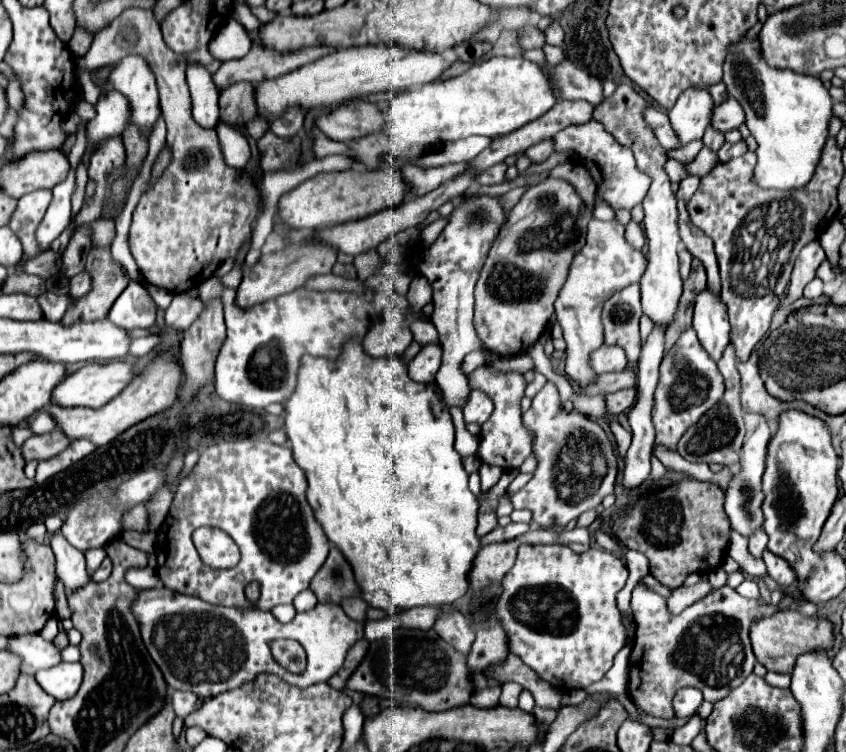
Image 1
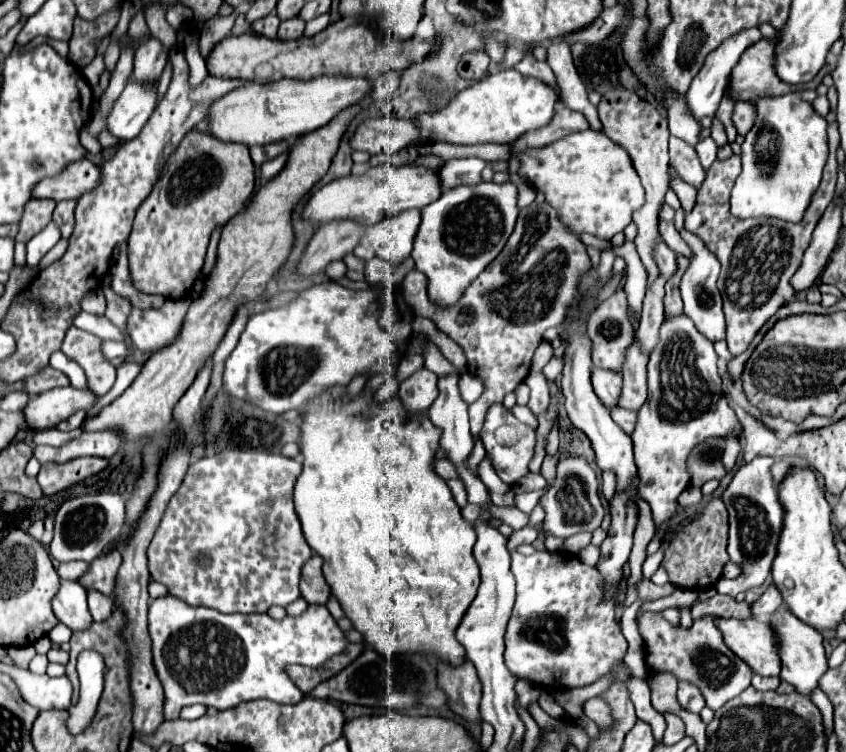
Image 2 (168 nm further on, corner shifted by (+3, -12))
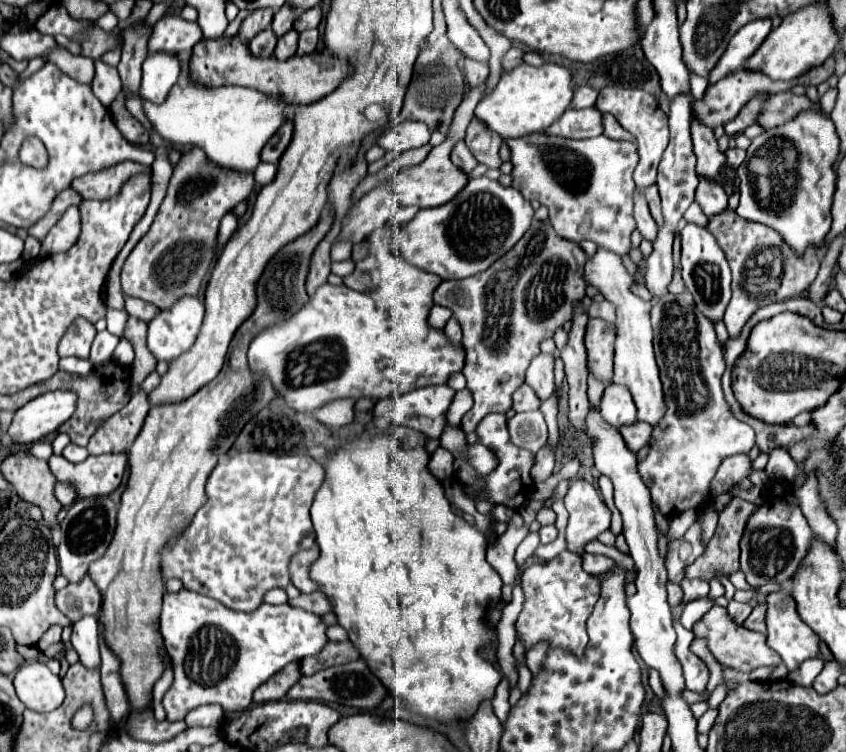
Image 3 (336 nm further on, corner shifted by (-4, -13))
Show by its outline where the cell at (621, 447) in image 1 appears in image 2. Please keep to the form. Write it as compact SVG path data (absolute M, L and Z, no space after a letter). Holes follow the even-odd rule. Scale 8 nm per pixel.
M603 472L601 478L603 478L601 480L601 492L609 500L617 488L617 476L615 476L615 472Z

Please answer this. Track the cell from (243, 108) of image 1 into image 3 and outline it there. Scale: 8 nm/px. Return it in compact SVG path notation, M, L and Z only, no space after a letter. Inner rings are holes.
M196 147L190 149L188 153L184 153L184 157L180 159L180 163L174 169L174 175L168 183L168 193L158 209L158 215L156 215L150 231L138 241L138 245L132 249L132 253L128 255L128 259L122 267L124 295L138 297L146 303L156 305L158 309L170 309L184 295L196 297L200 283L214 261L220 219L226 215L226 211L234 209L240 201L248 199L252 189L254 189L252 175L240 175L234 171L226 171L220 165L210 163L208 157L204 157L204 151L200 151Z

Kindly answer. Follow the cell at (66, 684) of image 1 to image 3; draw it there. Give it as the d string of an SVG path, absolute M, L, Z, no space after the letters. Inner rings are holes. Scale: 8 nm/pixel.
M24 663L14 675L14 687L18 699L32 711L44 713L62 705L64 687L58 675L54 675L44 663Z

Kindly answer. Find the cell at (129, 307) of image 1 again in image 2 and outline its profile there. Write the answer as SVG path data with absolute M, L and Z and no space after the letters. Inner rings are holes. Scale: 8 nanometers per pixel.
M191 298L167 300L157 310L141 310L133 306L125 326L133 348L141 352L157 352L157 348L165 348L165 344L177 336L177 328L181 326L189 304Z

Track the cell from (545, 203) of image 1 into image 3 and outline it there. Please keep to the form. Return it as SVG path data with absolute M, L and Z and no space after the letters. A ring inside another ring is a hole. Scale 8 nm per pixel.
M534 221L528 233L524 233L524 237L514 245L514 249L500 257L500 265L496 261L496 265L490 265L482 273L466 279L442 281L438 285L434 303L452 309L462 327L462 347L466 351L466 365L462 369L462 375L466 377L468 389L474 399L472 409L460 421L460 427L466 433L472 433L488 413L506 413L512 407L512 393L524 383L524 373L532 357L540 351L538 341L552 337L556 327L570 321L572 301L584 297L584 261L586 255L578 243L558 237L548 221Z

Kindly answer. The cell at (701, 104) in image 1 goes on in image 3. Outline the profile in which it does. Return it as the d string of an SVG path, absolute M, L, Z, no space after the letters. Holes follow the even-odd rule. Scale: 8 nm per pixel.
M770 17L756 19L756 21L750 21L748 25L744 25L744 29L740 29L732 37L728 49L724 51L724 57L720 57L720 63L716 65L716 69L712 69L708 81L716 83L718 79L726 77L728 73L742 69L744 61L762 45L762 41L766 39L770 29L772 29Z

